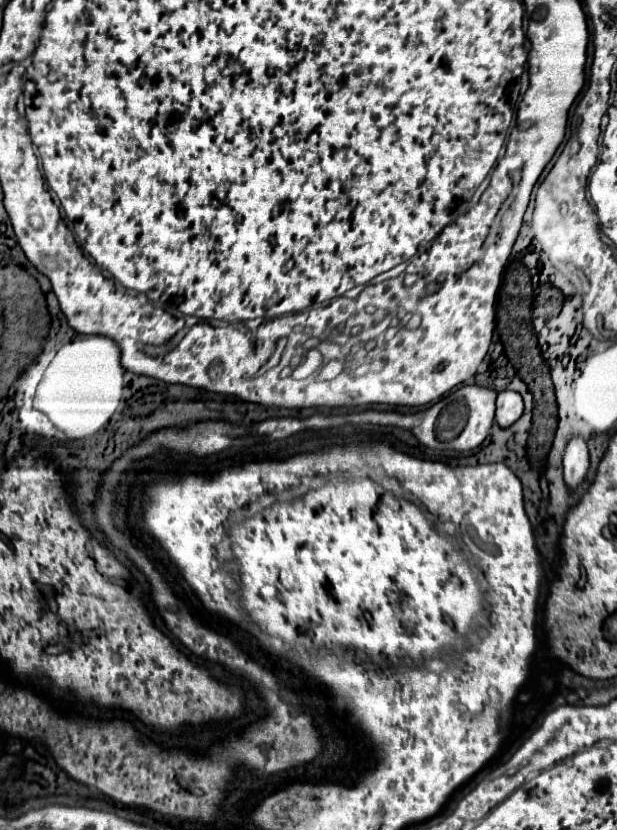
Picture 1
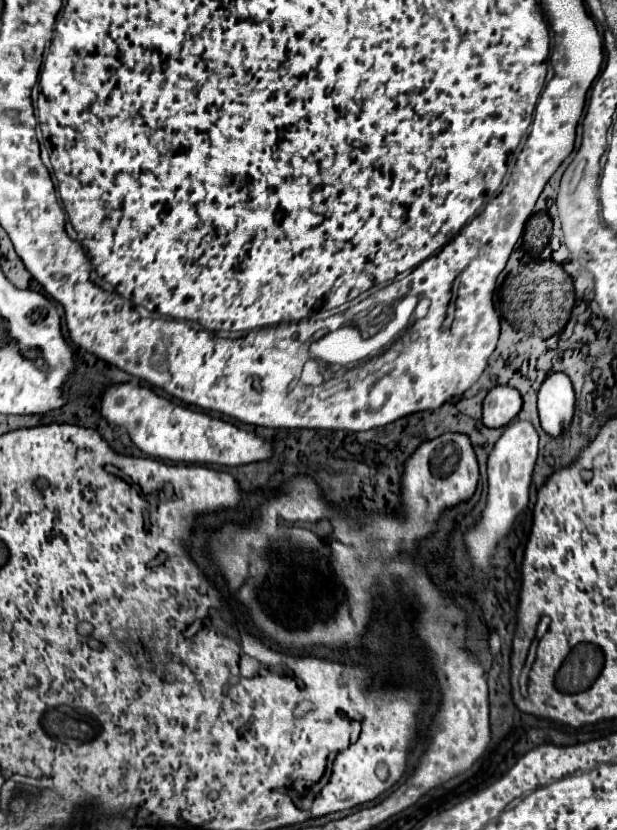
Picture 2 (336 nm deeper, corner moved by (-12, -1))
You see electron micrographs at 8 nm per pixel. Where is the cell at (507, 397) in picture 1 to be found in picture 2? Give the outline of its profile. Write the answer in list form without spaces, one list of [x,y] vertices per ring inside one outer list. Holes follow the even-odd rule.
[[[496,385],[488,391],[482,403],[482,423],[486,427],[508,425],[522,409],[522,397],[514,387]]]

